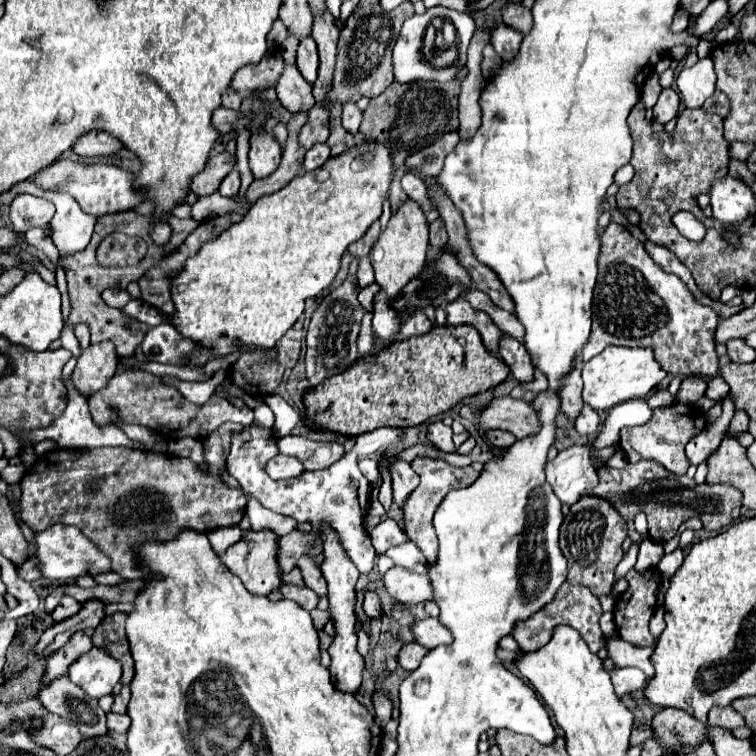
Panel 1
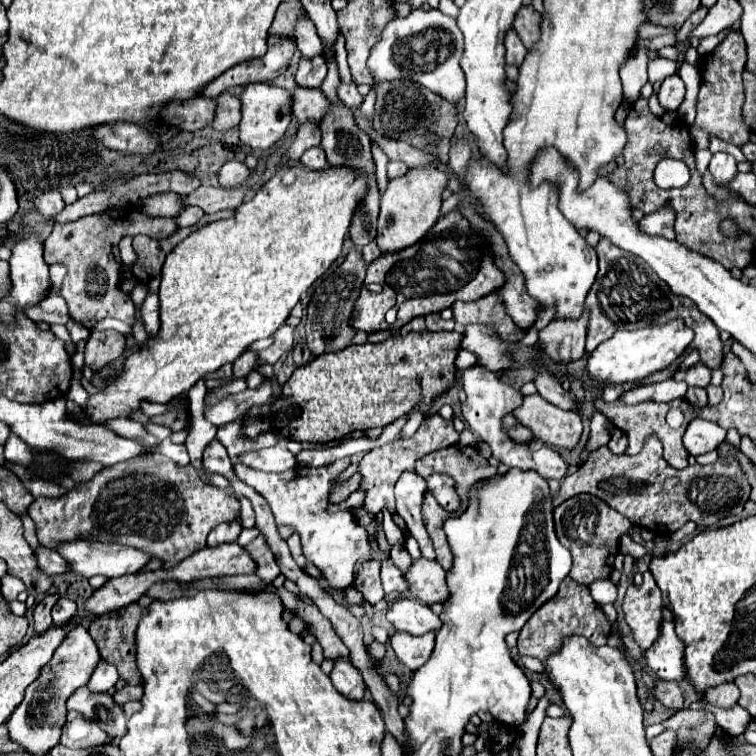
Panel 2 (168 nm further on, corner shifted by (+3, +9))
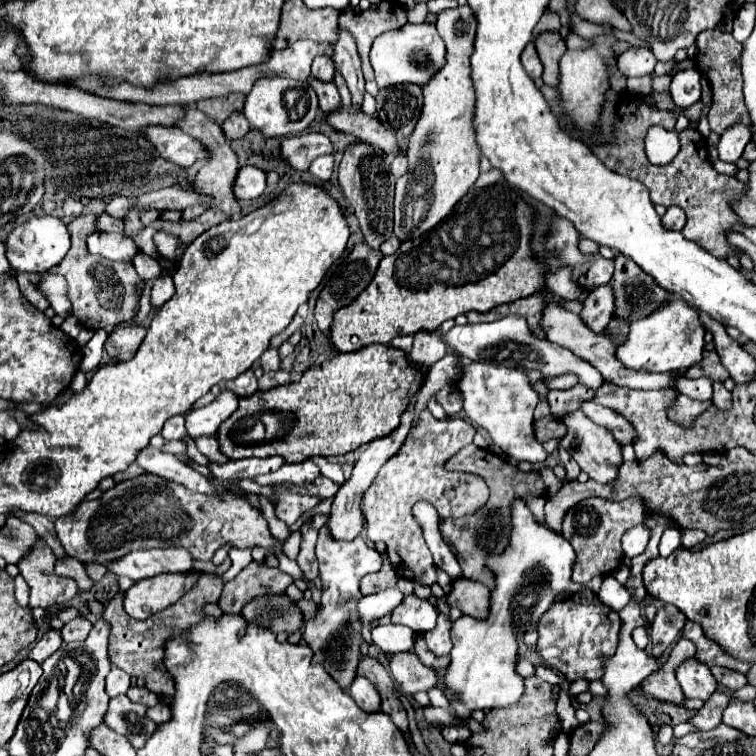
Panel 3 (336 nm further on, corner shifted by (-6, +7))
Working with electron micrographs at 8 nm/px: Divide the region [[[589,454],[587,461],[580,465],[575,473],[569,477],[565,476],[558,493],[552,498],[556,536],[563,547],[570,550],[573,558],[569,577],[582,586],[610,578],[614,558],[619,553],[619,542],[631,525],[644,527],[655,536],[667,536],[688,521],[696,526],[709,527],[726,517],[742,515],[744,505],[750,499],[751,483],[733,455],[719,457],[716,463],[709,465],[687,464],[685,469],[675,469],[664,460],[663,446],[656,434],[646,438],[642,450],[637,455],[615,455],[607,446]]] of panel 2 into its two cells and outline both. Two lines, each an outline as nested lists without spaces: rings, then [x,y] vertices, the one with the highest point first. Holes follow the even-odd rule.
[[[656,434],[646,438],[642,450],[637,455],[615,455],[607,446],[600,447],[589,454],[587,461],[580,465],[575,473],[569,477],[565,476],[565,479],[562,480],[558,493],[552,498],[554,508],[576,495],[594,495],[618,513],[626,516],[632,525],[644,527],[644,529],[652,531],[655,536],[667,536],[680,529],[688,521],[693,522],[696,526],[709,527],[716,525],[718,521],[722,521],[726,517],[742,515],[744,505],[750,499],[751,483],[742,466],[739,466],[738,459],[735,459],[733,455],[719,457],[716,463],[709,465],[687,464],[685,469],[675,469],[664,460],[663,446]]]
[[[580,494],[553,509],[553,521],[558,540],[563,547],[570,550],[573,558],[569,577],[582,586],[590,585],[596,580],[610,578],[614,558],[619,553],[621,537],[632,525],[629,519],[609,507],[602,499],[594,495]]]

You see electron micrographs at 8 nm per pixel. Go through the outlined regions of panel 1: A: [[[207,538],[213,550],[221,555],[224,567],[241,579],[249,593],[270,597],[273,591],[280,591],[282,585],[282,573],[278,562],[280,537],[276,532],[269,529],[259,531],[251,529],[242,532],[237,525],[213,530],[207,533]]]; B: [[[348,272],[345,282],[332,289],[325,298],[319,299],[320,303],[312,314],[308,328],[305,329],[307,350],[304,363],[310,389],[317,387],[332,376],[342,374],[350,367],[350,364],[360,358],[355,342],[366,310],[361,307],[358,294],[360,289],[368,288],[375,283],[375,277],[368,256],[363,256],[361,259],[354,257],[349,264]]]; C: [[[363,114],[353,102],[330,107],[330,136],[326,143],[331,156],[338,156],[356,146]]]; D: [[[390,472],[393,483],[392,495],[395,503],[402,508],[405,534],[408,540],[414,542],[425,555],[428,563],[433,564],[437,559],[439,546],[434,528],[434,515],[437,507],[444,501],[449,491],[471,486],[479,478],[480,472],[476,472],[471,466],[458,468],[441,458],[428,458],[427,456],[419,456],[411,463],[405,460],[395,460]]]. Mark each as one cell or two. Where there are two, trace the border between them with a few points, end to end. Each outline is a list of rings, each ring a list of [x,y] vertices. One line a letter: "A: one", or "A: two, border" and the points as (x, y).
A: two, border (243, 532), (241, 537), (221, 556)
B: two, border (360, 259), (356, 272), (357, 285), (360, 288)
C: two, border (342, 105), (341, 124), (356, 136)
D: two, border (411, 463), (410, 467), (418, 476), (419, 481), (402, 504), (402, 507)

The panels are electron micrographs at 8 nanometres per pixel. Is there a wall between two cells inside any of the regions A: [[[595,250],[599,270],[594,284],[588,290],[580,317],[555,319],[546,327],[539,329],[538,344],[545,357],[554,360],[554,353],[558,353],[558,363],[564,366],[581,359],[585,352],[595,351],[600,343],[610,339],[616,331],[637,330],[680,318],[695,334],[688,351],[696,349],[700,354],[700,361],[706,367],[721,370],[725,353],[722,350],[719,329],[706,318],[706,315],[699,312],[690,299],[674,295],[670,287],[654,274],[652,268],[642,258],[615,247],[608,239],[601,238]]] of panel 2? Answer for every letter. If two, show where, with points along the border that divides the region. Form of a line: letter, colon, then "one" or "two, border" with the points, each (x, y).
A: two, border (585, 303), (589, 311), (586, 324), (585, 351)

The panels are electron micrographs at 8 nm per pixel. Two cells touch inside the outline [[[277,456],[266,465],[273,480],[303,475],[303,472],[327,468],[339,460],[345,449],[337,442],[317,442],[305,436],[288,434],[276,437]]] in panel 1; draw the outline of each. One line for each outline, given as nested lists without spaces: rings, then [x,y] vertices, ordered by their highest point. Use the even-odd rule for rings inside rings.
[[[295,434],[276,437],[276,446],[278,453],[298,458],[306,471],[327,468],[346,452],[338,441],[317,442]]]
[[[278,453],[277,456],[269,460],[266,465],[267,475],[271,476],[273,480],[284,480],[303,475],[306,472],[302,467],[301,461],[294,456],[285,456]]]

